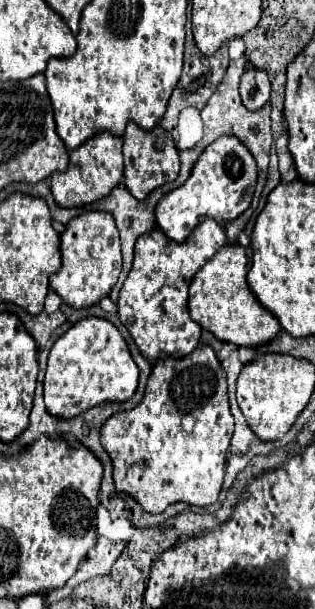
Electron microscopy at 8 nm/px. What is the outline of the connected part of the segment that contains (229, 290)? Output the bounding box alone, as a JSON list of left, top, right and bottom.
[189,245,281,347]

